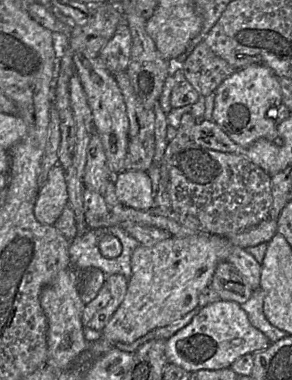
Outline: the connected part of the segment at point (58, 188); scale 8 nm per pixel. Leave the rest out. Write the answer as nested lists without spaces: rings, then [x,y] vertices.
[[[56,165],[39,187],[34,204],[34,216],[42,224],[53,225],[68,203],[66,170]]]

